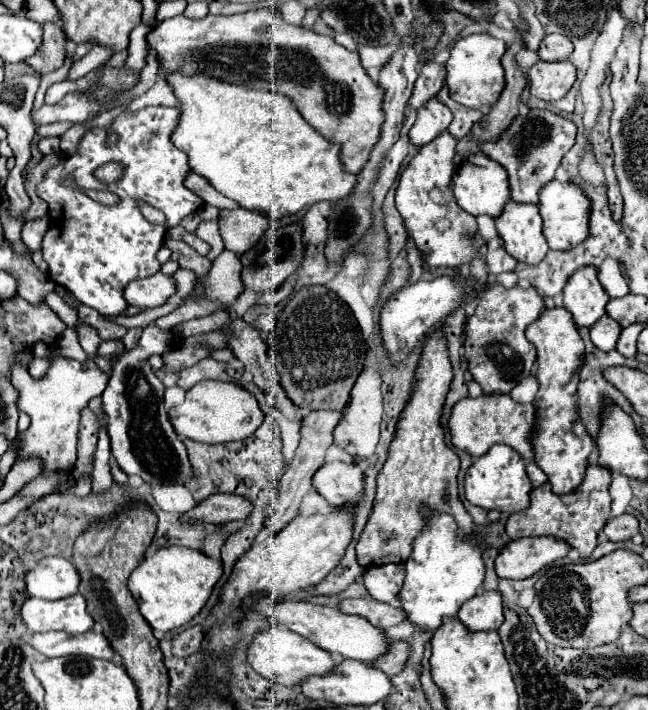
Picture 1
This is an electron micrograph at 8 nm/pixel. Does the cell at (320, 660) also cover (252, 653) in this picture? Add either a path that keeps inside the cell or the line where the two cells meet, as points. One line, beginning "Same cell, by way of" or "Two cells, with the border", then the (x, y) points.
Same cell, by way of (317, 655)

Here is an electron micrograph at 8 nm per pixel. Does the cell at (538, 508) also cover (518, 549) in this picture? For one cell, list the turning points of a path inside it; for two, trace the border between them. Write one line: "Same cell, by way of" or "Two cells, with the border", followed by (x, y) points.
Two cells, with the border (510, 540), (518, 540), (526, 537), (552, 536), (558, 538), (559, 540), (565, 540), (565, 542), (567, 542), (567, 544), (571, 546), (571, 549)

